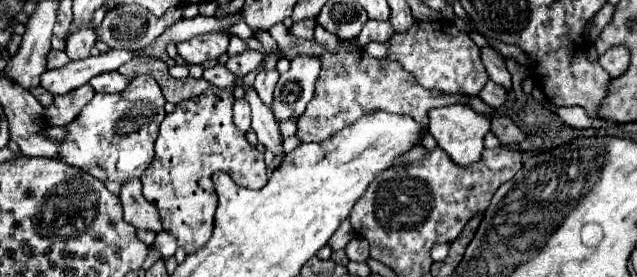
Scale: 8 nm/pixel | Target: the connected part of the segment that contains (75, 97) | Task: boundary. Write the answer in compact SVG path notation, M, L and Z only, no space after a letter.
M90 85L78 87L76 91L70 91L68 95L54 95L54 101L50 107L44 109L44 123L46 125L68 125L76 115L82 111L82 107L92 99L94 91Z

